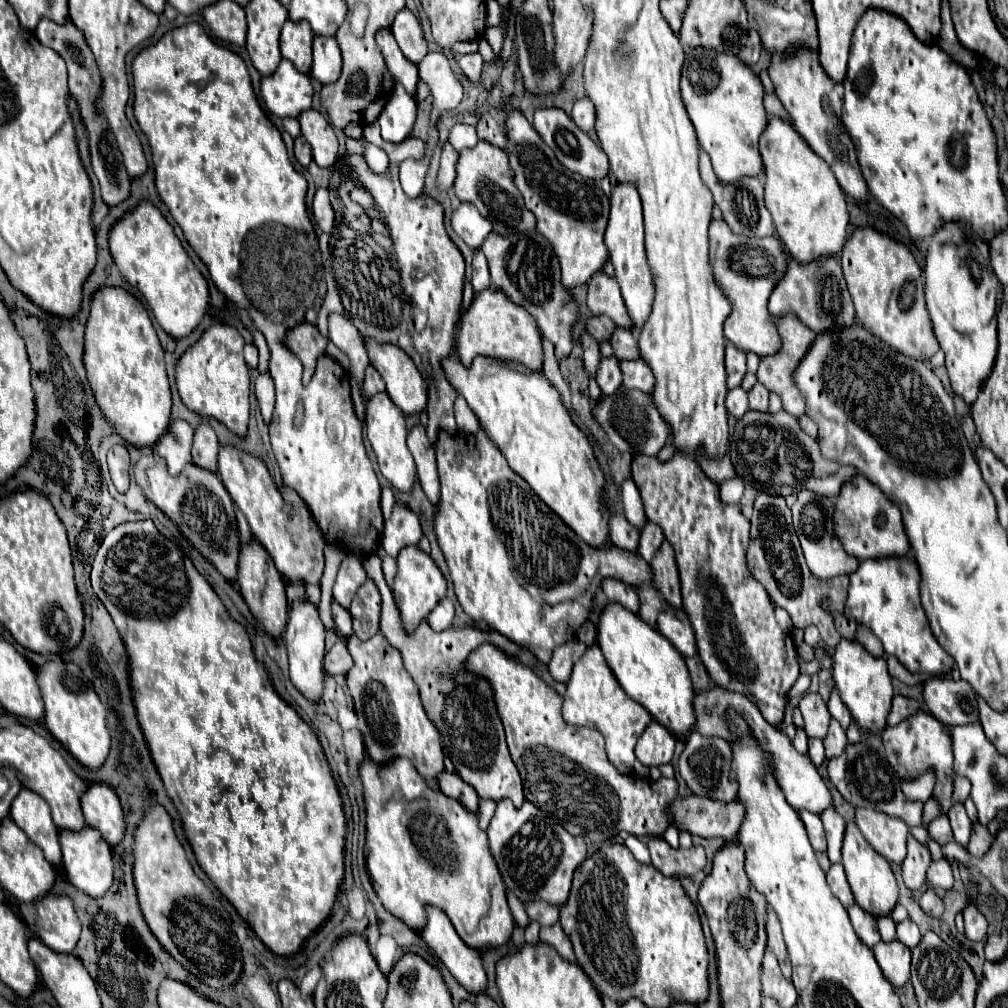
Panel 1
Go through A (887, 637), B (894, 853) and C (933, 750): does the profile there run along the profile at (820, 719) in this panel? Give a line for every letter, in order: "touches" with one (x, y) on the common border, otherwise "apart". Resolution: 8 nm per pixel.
A: apart
B: apart
C: apart

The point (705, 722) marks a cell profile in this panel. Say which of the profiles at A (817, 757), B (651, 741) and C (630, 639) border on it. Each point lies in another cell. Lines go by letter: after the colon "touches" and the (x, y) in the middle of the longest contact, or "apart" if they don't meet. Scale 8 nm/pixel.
A: touches (812, 761)
B: apart
C: touches (693, 710)

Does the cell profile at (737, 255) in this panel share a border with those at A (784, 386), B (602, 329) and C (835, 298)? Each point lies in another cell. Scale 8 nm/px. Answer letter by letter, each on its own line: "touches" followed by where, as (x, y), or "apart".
A: touches (779, 339)
B: apart
C: touches (775, 286)

